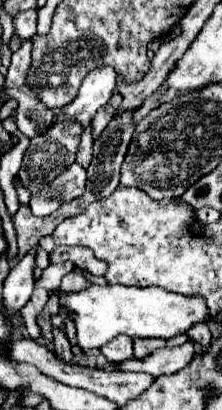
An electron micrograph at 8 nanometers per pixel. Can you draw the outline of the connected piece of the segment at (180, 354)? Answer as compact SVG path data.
M188 341L182 347L174 347L174 349L164 347L144 359L128 359L114 365L120 371L144 371L144 373L150 373L152 377L160 377L160 375L178 373L192 361L192 357L194 357L194 347Z

